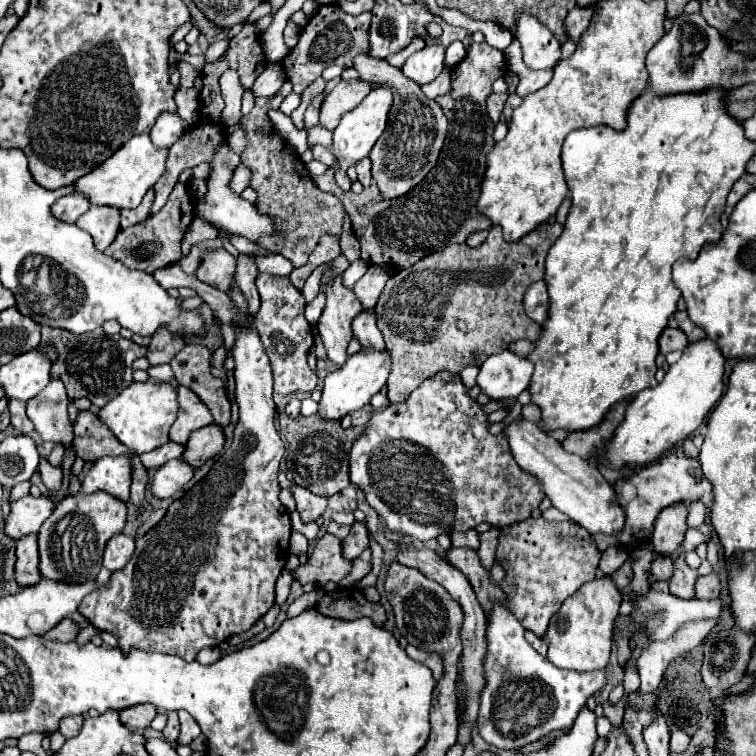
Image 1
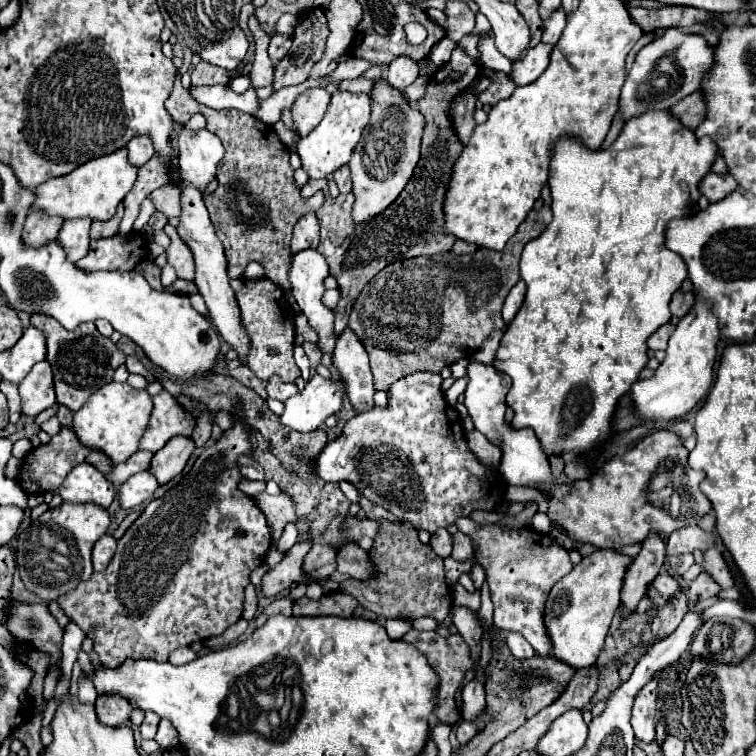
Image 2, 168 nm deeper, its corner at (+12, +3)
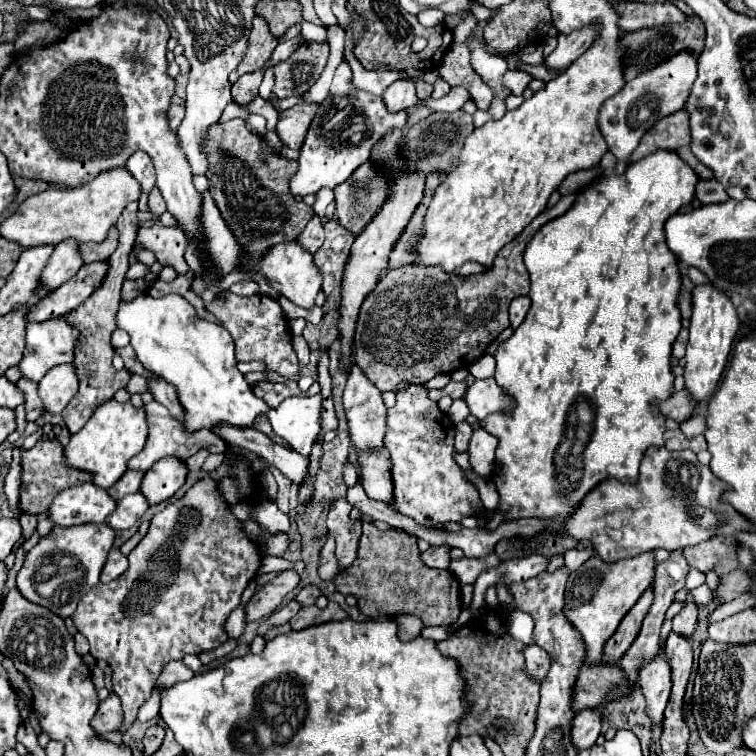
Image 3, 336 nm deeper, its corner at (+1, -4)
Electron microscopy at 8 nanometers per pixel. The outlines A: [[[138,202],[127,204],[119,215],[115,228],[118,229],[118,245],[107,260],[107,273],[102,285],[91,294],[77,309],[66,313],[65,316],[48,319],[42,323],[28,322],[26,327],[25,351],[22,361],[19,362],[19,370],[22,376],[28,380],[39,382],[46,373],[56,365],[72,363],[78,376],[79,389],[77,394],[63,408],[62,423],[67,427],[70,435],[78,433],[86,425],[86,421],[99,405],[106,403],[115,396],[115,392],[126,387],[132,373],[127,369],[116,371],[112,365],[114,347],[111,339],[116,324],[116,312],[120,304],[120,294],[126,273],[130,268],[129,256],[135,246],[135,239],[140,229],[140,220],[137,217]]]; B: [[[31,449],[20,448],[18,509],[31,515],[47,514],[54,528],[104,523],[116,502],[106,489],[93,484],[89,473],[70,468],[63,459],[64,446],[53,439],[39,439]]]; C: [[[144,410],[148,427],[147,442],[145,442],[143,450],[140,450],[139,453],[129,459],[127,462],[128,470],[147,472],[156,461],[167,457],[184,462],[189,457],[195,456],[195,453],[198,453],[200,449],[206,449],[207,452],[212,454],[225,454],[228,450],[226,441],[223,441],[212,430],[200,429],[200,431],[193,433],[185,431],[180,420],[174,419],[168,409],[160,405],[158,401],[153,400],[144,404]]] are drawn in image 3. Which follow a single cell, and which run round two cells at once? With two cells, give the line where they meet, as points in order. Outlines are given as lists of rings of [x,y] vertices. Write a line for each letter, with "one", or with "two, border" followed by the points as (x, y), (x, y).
A: two, border (64, 316), (79, 333), (75, 340), (73, 356), (71, 358), (72, 362)
B: two, border (91, 482), (86, 481), (63, 489), (49, 503), (46, 512)
C: one

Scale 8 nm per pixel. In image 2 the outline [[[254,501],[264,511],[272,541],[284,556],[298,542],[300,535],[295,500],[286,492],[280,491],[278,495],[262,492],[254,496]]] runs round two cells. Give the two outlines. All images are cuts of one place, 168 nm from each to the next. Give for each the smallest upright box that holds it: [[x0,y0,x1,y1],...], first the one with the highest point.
[[254,491,299,543],[274,523,300,556]]

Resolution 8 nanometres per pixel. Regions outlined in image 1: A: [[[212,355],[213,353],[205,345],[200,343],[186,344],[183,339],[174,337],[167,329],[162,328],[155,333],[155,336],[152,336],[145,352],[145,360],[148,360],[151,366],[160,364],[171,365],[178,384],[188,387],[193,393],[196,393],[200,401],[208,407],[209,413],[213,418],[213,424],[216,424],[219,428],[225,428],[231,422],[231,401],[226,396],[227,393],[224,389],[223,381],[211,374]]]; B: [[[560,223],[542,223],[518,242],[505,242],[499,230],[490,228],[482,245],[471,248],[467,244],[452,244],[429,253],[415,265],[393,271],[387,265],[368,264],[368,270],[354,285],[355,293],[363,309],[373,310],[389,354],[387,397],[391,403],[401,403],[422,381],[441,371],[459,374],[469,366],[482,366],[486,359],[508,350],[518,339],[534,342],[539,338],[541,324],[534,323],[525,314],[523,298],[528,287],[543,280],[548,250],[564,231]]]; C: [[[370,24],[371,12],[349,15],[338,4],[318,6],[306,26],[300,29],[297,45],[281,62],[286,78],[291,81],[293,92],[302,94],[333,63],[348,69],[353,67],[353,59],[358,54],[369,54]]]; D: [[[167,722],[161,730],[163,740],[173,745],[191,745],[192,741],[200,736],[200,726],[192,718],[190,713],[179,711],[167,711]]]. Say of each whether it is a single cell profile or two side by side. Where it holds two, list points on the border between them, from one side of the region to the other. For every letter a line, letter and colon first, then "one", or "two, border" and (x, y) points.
A: two, border (187, 344), (169, 361), (169, 364)
B: two, border (394, 271), (386, 279), (373, 309)
C: one
D: two, border (177, 711), (179, 733), (175, 739), (175, 744)

